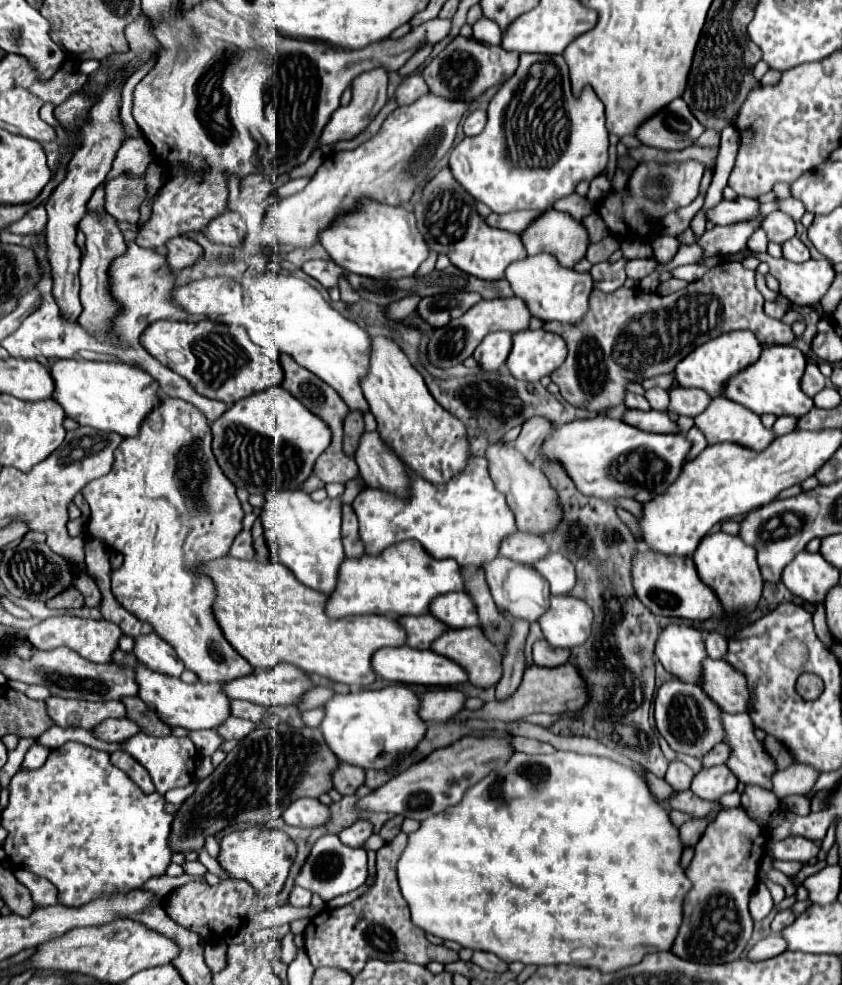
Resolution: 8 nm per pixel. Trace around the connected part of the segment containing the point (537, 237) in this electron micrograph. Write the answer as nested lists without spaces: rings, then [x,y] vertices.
[[[548,209],[544,215],[540,215],[524,233],[522,233],[522,243],[528,251],[528,255],[538,255],[538,253],[550,253],[554,255],[562,267],[574,267],[584,255],[590,245],[590,237],[582,221],[574,219],[570,213]]]

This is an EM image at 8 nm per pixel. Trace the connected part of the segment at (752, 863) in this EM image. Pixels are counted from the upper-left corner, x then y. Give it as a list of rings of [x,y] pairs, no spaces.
[[[742,807],[724,809],[706,827],[696,845],[696,855],[686,869],[692,891],[684,905],[684,923],[672,945],[672,953],[694,963],[730,963],[740,959],[752,935],[748,899],[758,883],[758,863],[766,847],[764,829]]]

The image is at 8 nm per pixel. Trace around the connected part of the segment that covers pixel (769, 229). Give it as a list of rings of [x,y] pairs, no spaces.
[[[782,211],[770,213],[770,215],[764,219],[762,229],[766,231],[768,241],[778,243],[778,245],[782,245],[784,241],[788,241],[790,237],[796,235],[796,223],[792,221],[790,215],[786,215],[786,213],[782,213]]]

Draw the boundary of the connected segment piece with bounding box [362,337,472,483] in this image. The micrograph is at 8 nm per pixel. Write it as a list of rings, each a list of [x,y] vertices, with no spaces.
[[[386,337],[372,339],[370,373],[362,381],[362,391],[378,421],[382,441],[392,447],[406,467],[430,483],[448,483],[466,469],[466,459],[470,459],[472,451],[464,423],[432,399],[422,375],[394,341]]]

